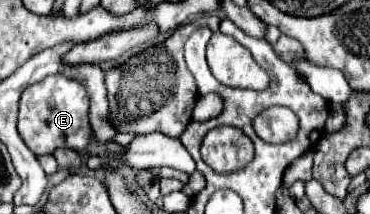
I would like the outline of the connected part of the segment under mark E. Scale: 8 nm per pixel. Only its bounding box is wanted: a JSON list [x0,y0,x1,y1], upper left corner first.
[17,73,93,155]

